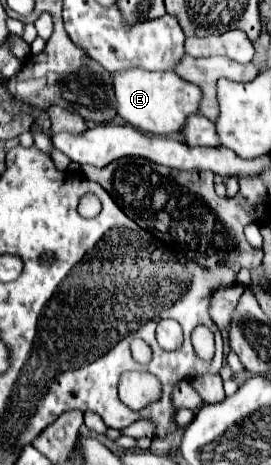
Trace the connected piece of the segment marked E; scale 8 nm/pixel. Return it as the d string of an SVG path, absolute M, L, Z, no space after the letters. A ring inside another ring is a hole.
M129 69L113 75L113 91L117 99L117 113L139 131L153 135L169 135L183 129L187 117L199 113L201 91L187 83L173 71L151 73L145 69Z

